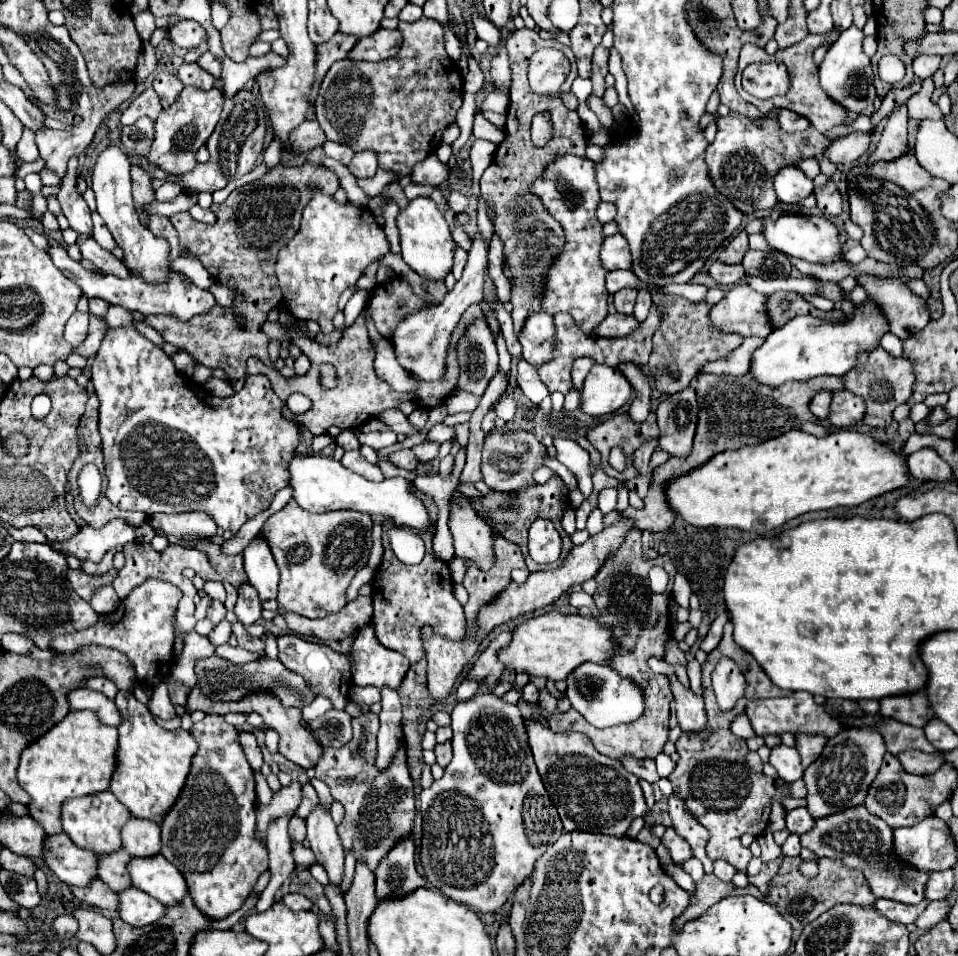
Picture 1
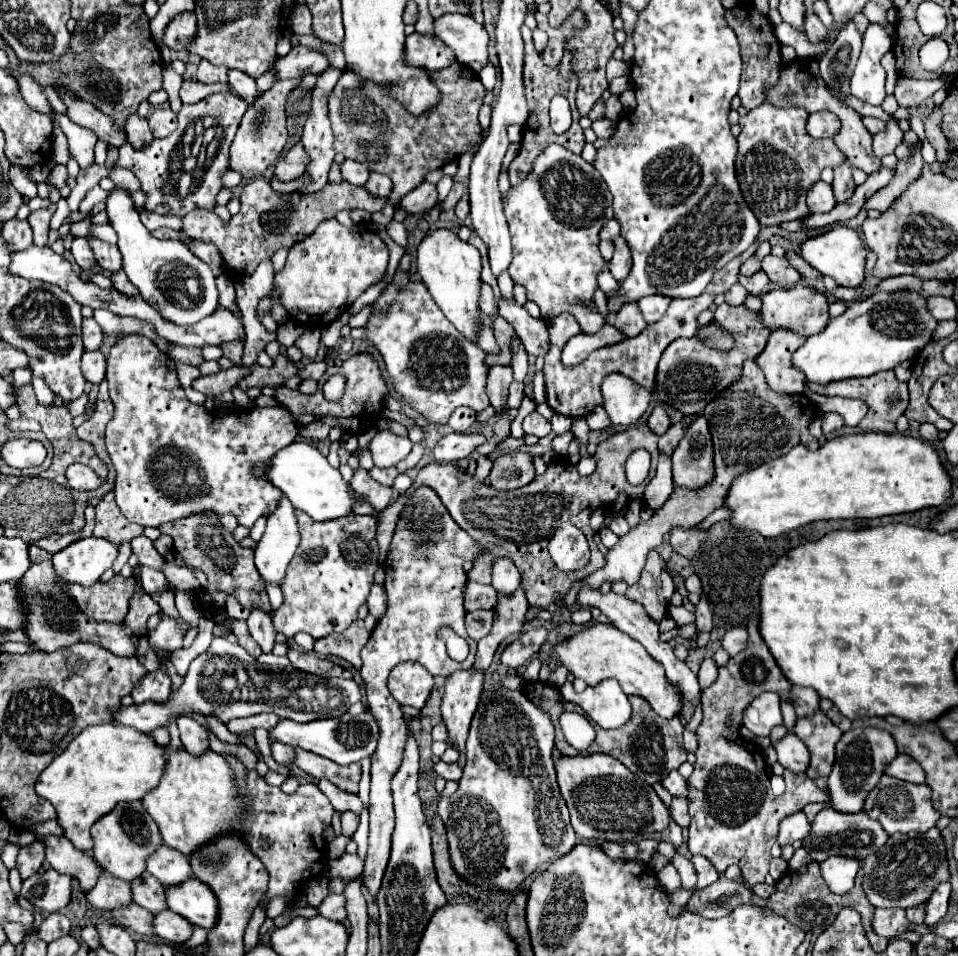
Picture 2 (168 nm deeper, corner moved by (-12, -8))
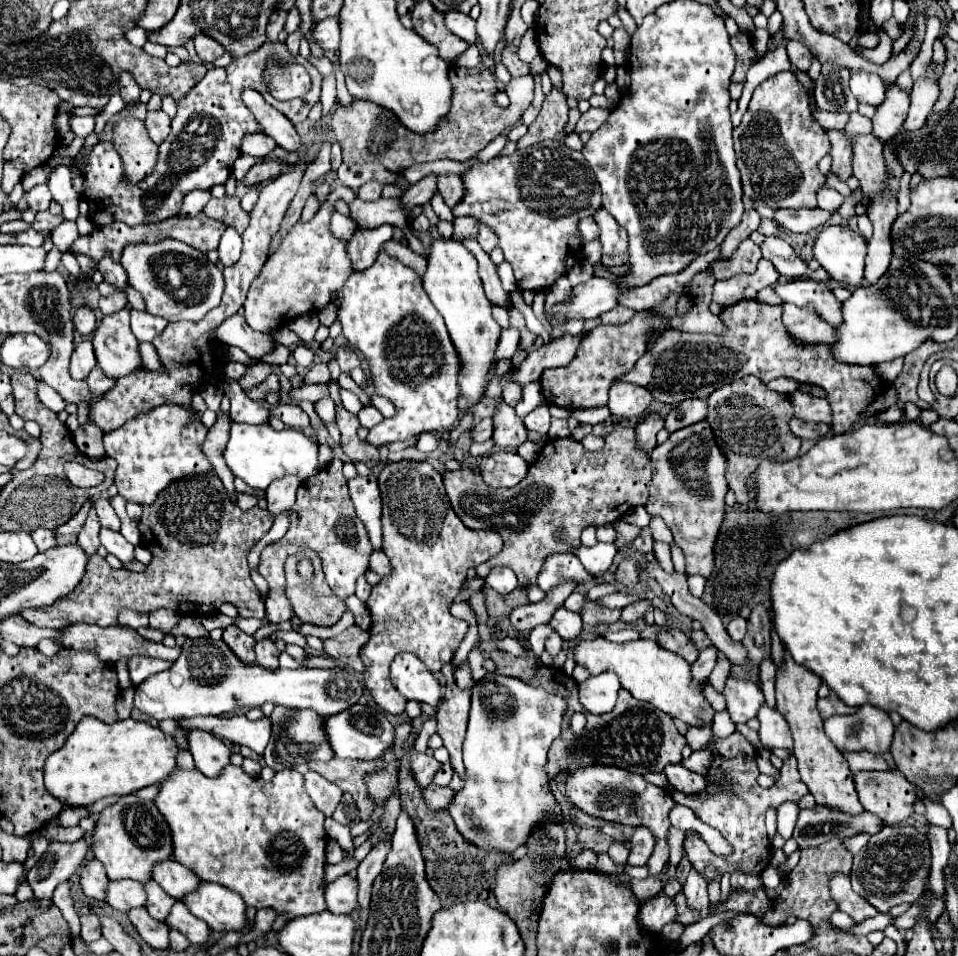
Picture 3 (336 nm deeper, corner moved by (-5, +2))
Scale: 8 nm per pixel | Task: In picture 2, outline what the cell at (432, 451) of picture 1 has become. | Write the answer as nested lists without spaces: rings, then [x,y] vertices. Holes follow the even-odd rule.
[[[448,434],[436,444],[434,458],[436,462],[456,462],[468,458],[470,452],[484,442],[486,438],[482,434]]]

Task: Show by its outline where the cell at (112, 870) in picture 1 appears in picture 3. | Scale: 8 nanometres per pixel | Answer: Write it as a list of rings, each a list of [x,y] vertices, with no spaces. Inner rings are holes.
[[[149,880],[145,884],[145,892],[147,892],[147,912],[151,912],[151,918],[165,922],[167,912],[171,912],[175,900],[171,900],[171,896],[165,894],[163,888],[155,884],[155,880]]]

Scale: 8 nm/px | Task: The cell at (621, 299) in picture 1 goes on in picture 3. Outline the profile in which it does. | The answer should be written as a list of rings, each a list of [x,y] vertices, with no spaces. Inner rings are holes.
[[[615,306],[613,310],[609,310],[607,314],[603,314],[601,316],[601,322],[603,324],[625,324],[625,322],[629,322],[631,318],[635,316],[635,310],[631,310],[631,308],[625,308],[625,306]]]

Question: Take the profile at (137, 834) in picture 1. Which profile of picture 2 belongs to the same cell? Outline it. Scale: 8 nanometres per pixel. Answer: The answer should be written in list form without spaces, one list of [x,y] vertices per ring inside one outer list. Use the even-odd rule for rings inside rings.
[[[162,844],[154,856],[146,858],[146,870],[162,884],[180,884],[192,876],[188,858],[166,844]]]

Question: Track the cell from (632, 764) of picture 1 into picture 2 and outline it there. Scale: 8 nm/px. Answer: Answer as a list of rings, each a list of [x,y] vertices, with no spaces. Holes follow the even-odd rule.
[[[678,770],[670,772],[664,780],[662,780],[662,786],[672,794],[672,796],[686,796],[688,790],[686,790],[686,780],[678,774]]]

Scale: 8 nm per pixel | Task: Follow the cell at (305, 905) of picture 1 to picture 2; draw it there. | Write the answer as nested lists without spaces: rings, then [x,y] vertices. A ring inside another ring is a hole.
[[[332,894],[332,896],[326,896],[324,900],[322,900],[322,904],[316,908],[318,910],[318,914],[320,916],[324,916],[324,918],[328,918],[328,920],[338,920],[338,922],[344,922],[346,920],[346,908],[344,908],[344,896],[340,894],[340,896],[336,896],[336,894]]]

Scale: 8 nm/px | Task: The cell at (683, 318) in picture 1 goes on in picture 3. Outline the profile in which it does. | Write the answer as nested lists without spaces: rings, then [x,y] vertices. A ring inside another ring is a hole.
[[[741,300],[733,306],[723,308],[721,320],[727,326],[727,332],[717,336],[717,334],[685,334],[679,330],[667,330],[659,336],[659,340],[649,348],[639,362],[623,374],[623,378],[615,378],[615,382],[629,382],[647,388],[655,400],[663,404],[679,404],[687,398],[709,398],[711,392],[715,392],[719,386],[731,384],[737,378],[743,378],[747,374],[757,376],[763,382],[775,380],[779,376],[793,378],[801,384],[815,384],[821,386],[827,392],[827,400],[833,412],[833,432],[847,432],[851,426],[859,420],[859,412],[867,408],[877,396],[883,392],[883,384],[875,376],[873,366],[855,366],[855,364],[845,364],[845,362],[835,362],[829,352],[829,344],[809,344],[795,342],[791,334],[787,334],[787,328],[783,328],[781,320],[781,306],[771,306],[765,302],[757,300]]]

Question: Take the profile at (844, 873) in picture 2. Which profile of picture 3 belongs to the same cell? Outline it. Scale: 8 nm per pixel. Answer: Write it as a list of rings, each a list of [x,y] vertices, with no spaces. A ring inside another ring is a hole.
[[[857,834],[849,840],[845,840],[845,846],[851,850],[851,854],[857,854],[869,842],[869,838],[871,838],[871,834]]]

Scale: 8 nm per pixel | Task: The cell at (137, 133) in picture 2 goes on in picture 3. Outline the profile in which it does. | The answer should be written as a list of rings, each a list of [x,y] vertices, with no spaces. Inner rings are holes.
[[[123,72],[119,74],[119,94],[123,96],[123,100],[129,104],[131,100],[137,100],[139,94],[141,94],[141,88],[139,84],[135,82],[135,78],[131,78],[131,74]]]

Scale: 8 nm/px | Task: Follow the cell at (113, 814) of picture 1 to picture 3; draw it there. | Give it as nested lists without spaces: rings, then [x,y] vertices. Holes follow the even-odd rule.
[[[135,794],[121,796],[117,804],[101,812],[93,834],[93,852],[111,880],[131,878],[143,884],[151,880],[155,864],[173,858],[171,828],[167,828],[167,822],[163,822],[163,816],[151,800],[145,802]]]

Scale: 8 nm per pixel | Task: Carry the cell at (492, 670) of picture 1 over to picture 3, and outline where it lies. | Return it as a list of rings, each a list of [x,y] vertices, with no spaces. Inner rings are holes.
[[[561,582],[559,586],[555,586],[555,590],[549,590],[547,596],[541,602],[535,604],[525,604],[519,606],[511,612],[511,624],[515,630],[525,632],[525,630],[533,630],[535,626],[549,622],[551,616],[555,614],[555,610],[559,606],[563,606],[565,598],[577,588],[577,582]]]

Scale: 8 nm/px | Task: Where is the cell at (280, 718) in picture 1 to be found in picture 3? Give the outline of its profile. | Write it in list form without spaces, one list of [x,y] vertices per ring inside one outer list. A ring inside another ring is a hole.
[[[333,758],[331,762],[311,762],[309,764],[309,768],[313,772],[321,774],[329,782],[333,782],[339,788],[353,794],[363,822],[369,820],[369,816],[375,808],[375,800],[371,798],[369,790],[365,786],[365,776],[379,772],[385,766],[387,764],[383,760],[365,762],[365,760],[343,760],[343,758]]]

